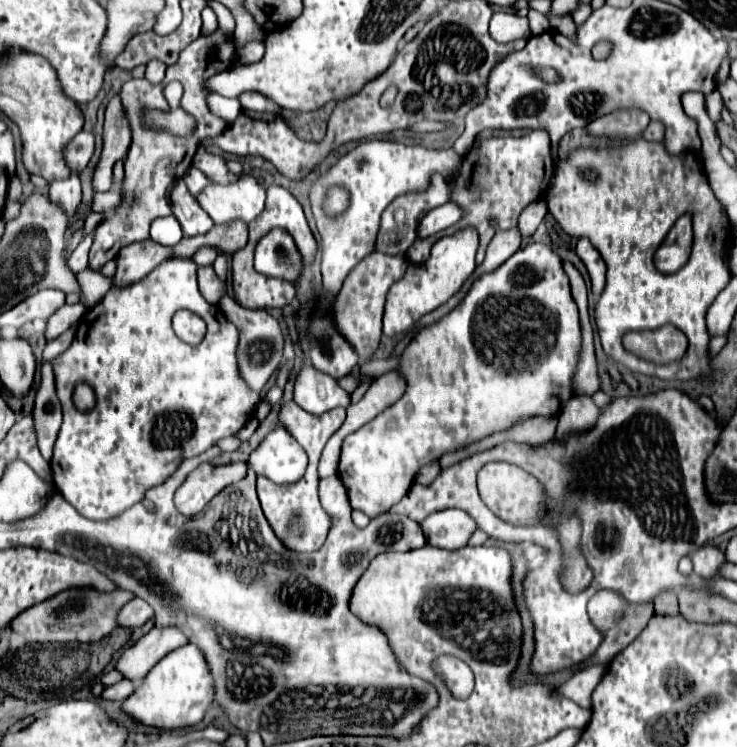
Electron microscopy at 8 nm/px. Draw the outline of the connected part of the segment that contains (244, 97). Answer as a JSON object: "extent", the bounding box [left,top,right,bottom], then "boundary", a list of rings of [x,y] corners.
{"extent":[239,92,281,113],"boundary":[[[244,92],[239,95],[239,103],[243,109],[249,111],[267,111],[267,113],[281,113],[281,109],[270,99],[265,99],[263,95],[255,92]]]}

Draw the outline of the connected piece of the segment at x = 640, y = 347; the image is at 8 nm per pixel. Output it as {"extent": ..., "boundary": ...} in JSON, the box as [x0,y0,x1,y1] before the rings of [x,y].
{"extent":[623,325,687,363],"boundary":[[[673,325],[659,327],[655,331],[629,331],[623,337],[623,347],[633,355],[651,363],[679,361],[687,351],[687,337]]]}

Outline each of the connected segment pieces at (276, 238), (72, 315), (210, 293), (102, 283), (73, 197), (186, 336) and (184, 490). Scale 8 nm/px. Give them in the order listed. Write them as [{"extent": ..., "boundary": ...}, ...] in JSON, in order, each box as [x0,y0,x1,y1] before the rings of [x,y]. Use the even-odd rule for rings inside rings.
[{"extent":[255,227,303,281],"boundary":[[[275,227],[257,243],[255,269],[263,275],[269,271],[273,277],[297,281],[303,269],[303,260],[293,237],[285,229]]]},{"extent":[45,303,85,341],"boundary":[[[75,303],[75,305],[63,305],[49,321],[47,321],[47,329],[45,329],[45,339],[53,341],[57,339],[63,331],[67,331],[73,323],[77,323],[85,313],[85,307]]]},{"extent":[197,267,225,305],"boundary":[[[199,267],[197,275],[199,275],[199,291],[201,291],[201,295],[207,299],[207,303],[217,305],[219,299],[223,297],[225,281],[215,275],[213,267]]]},{"extent":[75,269,113,309],"boundary":[[[83,269],[83,271],[75,273],[75,277],[79,281],[89,309],[99,303],[101,297],[104,297],[105,293],[107,293],[107,289],[111,289],[111,285],[113,285],[113,277],[107,277],[103,273],[91,271],[91,269]]]},{"extent":[49,173,81,217],"boundary":[[[71,173],[65,179],[53,181],[49,185],[49,197],[53,201],[59,201],[59,205],[63,205],[63,209],[67,211],[67,215],[71,217],[81,201],[81,181],[77,173]]]},{"extent":[173,311,205,345],"boundary":[[[177,311],[173,317],[173,331],[177,333],[177,337],[189,345],[197,345],[203,337],[205,337],[205,325],[203,319],[197,317],[191,311]]]},{"extent":[173,463,241,517],"boundary":[[[201,463],[195,471],[187,475],[183,485],[175,491],[173,501],[177,511],[187,517],[199,513],[223,487],[227,487],[227,483],[241,479],[235,467],[235,463],[219,467],[211,463]]]}]

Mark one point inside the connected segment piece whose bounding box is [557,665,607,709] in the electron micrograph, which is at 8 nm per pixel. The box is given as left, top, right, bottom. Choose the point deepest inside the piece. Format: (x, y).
(579, 688)

